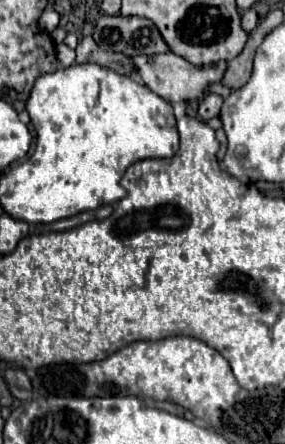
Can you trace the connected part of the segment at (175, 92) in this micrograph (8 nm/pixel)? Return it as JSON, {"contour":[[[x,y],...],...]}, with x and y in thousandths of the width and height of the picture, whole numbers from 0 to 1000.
{"contour":[[[607,117],[586,122],[544,122],[544,126],[474,126],[460,131],[467,149],[481,153],[495,180],[509,185],[516,198],[530,198],[551,216],[593,225],[593,230],[635,230],[635,225],[691,225],[712,216],[726,189],[768,185],[782,162],[789,162],[789,140],[761,140],[754,149],[733,153],[691,153],[628,131]]]}

